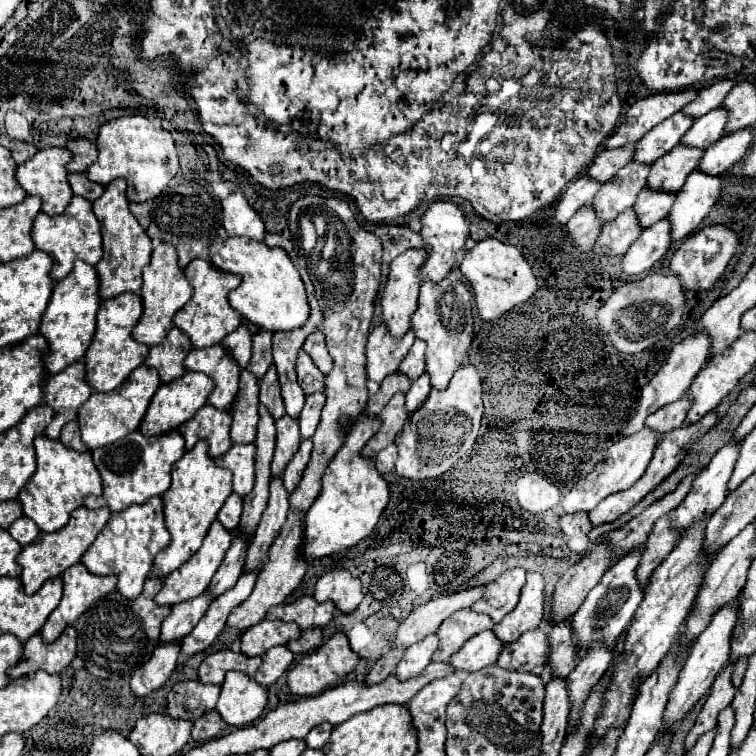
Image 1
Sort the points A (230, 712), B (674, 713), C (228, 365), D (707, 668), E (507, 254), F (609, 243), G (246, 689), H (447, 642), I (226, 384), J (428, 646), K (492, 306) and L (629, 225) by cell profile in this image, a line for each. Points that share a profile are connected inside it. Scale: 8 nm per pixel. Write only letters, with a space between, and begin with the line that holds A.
A G
B D
C I
E K
F L
H
J

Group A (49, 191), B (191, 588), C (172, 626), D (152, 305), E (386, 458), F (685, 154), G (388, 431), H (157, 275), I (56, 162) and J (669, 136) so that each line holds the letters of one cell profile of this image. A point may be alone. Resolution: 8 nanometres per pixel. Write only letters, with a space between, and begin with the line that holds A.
A I
B
C
D H
E
F
G
J

